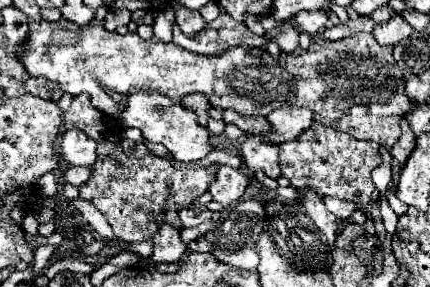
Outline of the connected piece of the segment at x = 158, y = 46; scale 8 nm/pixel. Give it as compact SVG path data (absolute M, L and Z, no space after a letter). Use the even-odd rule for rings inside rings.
M61 18L57 22L33 20L29 24L29 36L25 46L21 48L21 60L31 76L45 76L53 82L59 82L63 92L75 96L81 92L91 94L93 106L111 116L119 114L119 104L103 92L103 86L119 94L129 94L131 90L157 90L173 100L179 100L193 92L201 92L211 106L221 110L233 108L235 112L249 116L267 116L269 112L285 104L305 106L313 110L315 122L321 122L323 126L331 126L357 140L375 140L377 144L391 148L401 134L401 116L411 110L411 100L405 94L405 82L401 78L397 62L393 60L393 46L381 46L371 32L359 32L337 42L315 40L311 44L315 44L315 50L305 50L299 46L293 52L281 52L279 58L273 58L265 48L249 46L235 46L215 56L203 56L189 52L173 42L165 44L159 38L143 40L139 34L121 36L117 32L105 30L101 24L87 24L83 28Z

